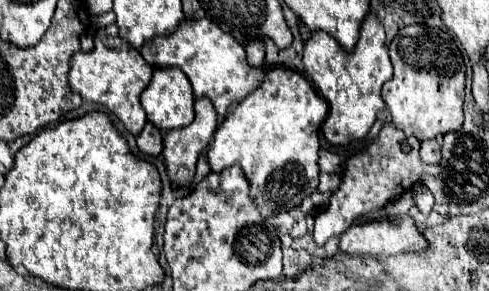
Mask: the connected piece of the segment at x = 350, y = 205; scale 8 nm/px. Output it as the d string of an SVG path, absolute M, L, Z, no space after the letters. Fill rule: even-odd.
M387 110L379 114L379 120L385 120L387 124L381 128L379 136L371 142L371 150L361 150L359 154L347 160L341 184L333 192L329 206L315 216L313 238L317 244L325 244L331 236L341 236L355 222L357 216L377 212L387 202L399 198L403 192L411 190L413 184L417 184L423 174L437 176L440 173L439 165L428 165L421 160L419 140L415 136L407 138L403 132L399 132L399 128L393 126Z

